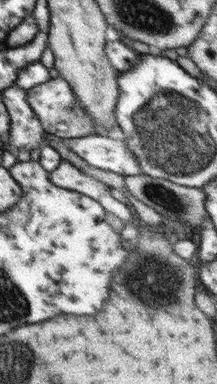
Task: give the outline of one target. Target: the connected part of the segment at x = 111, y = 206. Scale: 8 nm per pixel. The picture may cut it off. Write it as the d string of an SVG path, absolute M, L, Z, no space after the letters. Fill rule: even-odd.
M62 160L53 172L48 173L48 177L53 184L61 188L98 200L106 211L115 214L126 223L133 218L133 214L131 214L126 204L121 203L111 195L108 184L83 173L69 161Z

